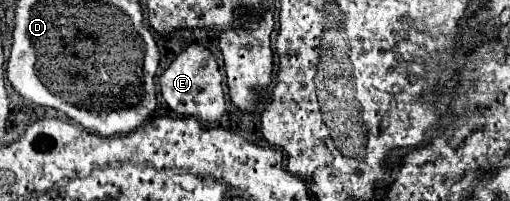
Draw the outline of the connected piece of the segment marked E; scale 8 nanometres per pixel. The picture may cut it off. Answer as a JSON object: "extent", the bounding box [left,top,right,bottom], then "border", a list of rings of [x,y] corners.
{"extent":[160,44,224,124],"border":[[[200,44],[186,46],[176,60],[160,74],[160,92],[166,104],[178,112],[180,116],[194,116],[204,124],[216,122],[224,114],[224,90],[222,89],[222,76],[218,72],[216,58],[212,52]]]}

